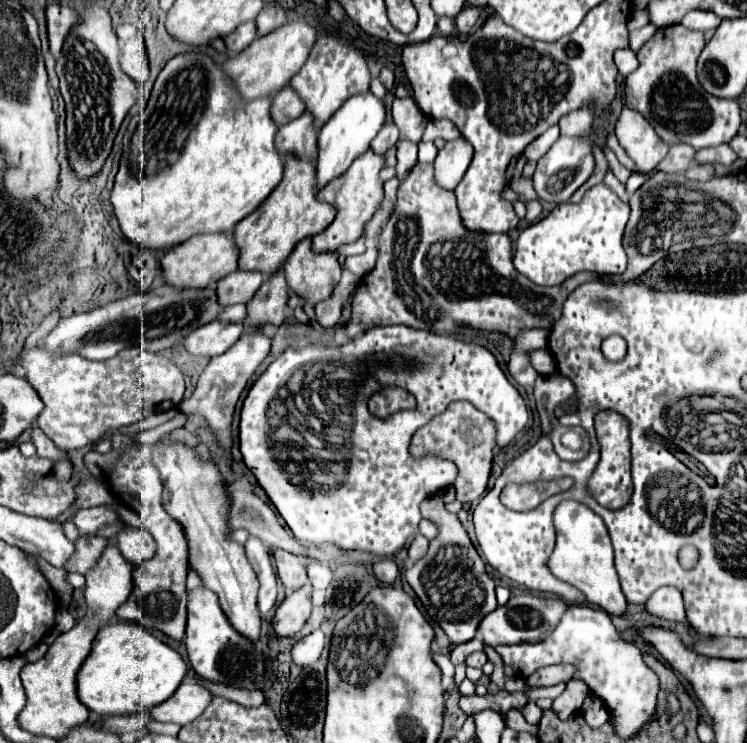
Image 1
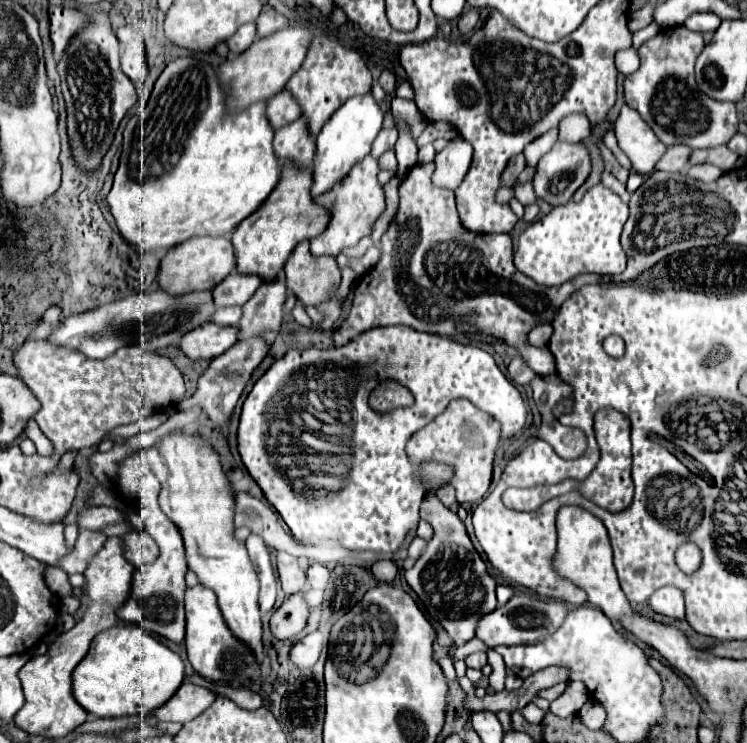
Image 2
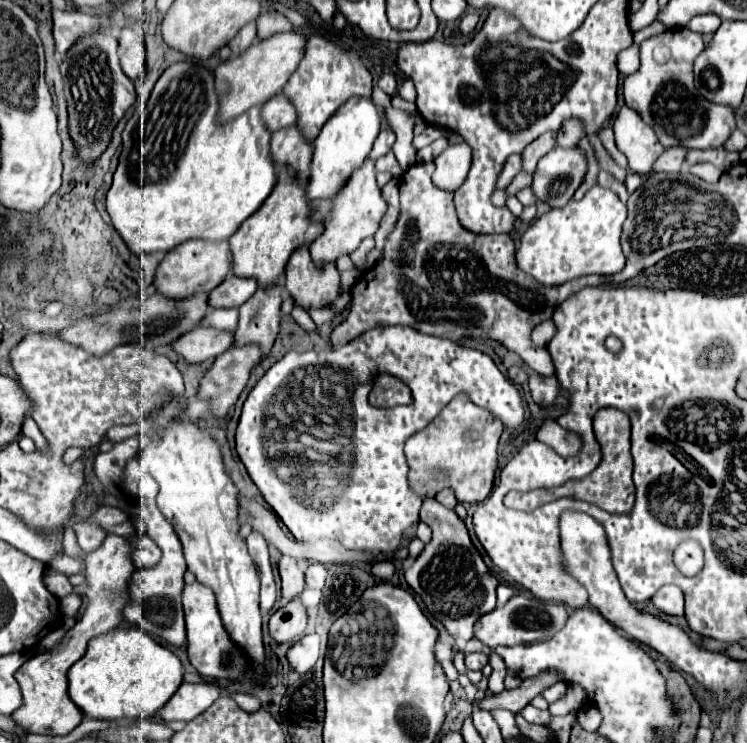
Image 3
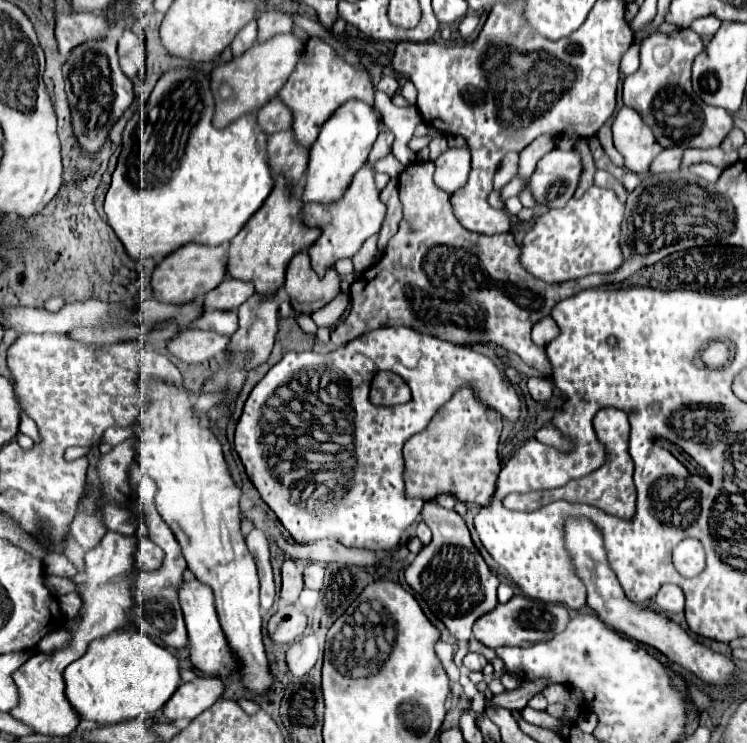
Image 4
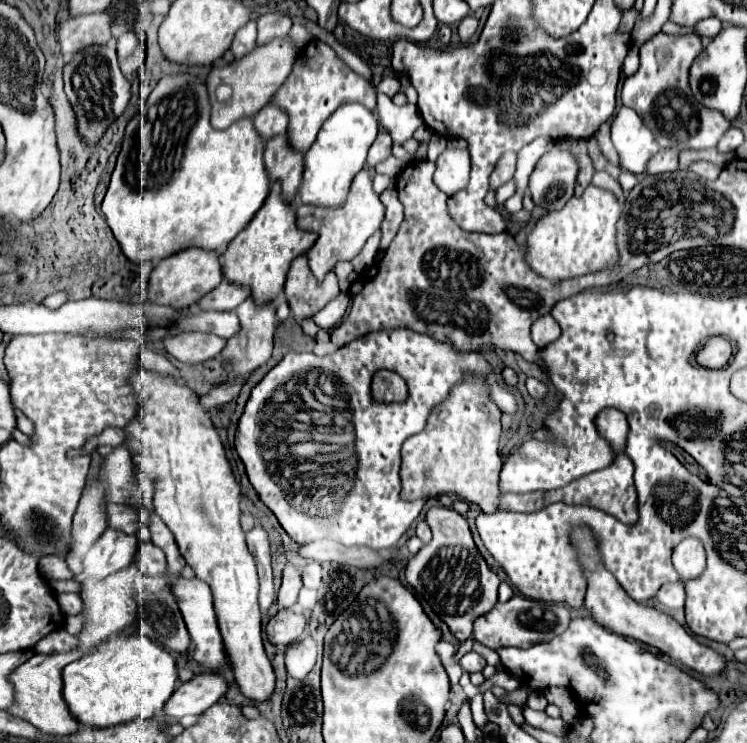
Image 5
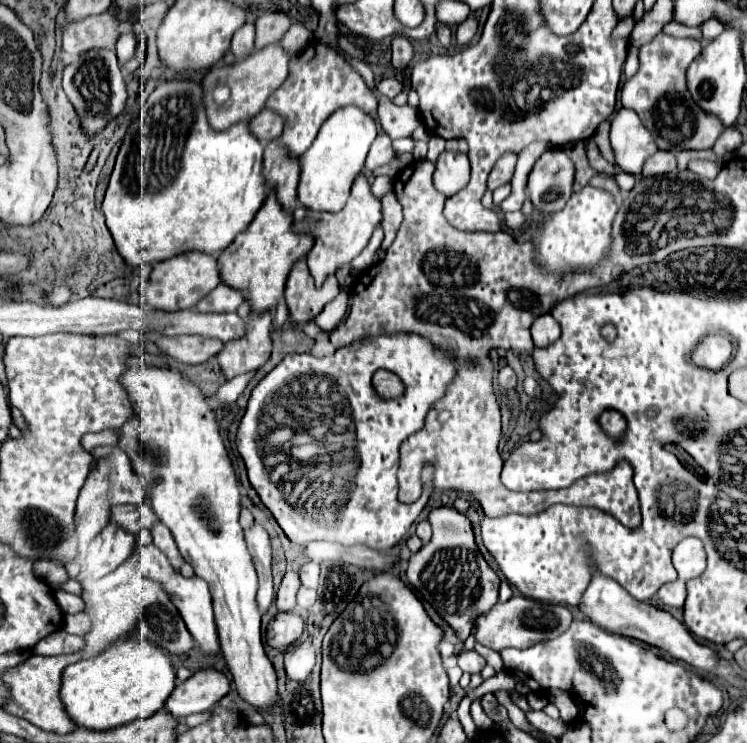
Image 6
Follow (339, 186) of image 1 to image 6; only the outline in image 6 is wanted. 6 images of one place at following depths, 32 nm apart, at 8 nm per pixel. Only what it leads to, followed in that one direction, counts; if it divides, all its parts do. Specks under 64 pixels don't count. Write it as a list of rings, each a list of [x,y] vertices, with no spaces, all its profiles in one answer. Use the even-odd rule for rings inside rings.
[[[358,176],[352,186],[350,198],[340,212],[320,214],[320,212],[312,212],[312,210],[306,210],[300,206],[294,210],[292,216],[294,216],[292,230],[310,234],[314,238],[314,246],[308,252],[306,262],[308,262],[308,268],[310,268],[310,274],[312,274],[316,286],[322,286],[328,276],[336,274],[342,266],[350,264],[366,248],[376,224],[382,220],[382,208],[380,208],[380,202],[372,196],[366,176]]]

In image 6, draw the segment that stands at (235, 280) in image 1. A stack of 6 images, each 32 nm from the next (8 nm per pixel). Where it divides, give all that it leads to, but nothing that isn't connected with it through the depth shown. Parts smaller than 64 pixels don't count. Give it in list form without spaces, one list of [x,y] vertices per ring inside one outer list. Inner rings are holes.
[[[220,284],[204,300],[200,300],[196,304],[196,310],[198,312],[226,314],[226,312],[236,312],[242,302],[244,302],[244,296],[240,292],[236,292],[234,288],[228,288],[226,284]]]

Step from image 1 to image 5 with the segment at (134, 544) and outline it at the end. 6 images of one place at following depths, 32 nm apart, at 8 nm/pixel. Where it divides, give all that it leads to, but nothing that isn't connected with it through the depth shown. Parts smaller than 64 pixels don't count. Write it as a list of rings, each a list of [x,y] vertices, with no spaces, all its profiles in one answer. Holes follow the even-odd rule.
[[[152,542],[140,544],[136,560],[138,560],[138,566],[142,568],[142,574],[146,574],[146,576],[166,576],[166,556]]]

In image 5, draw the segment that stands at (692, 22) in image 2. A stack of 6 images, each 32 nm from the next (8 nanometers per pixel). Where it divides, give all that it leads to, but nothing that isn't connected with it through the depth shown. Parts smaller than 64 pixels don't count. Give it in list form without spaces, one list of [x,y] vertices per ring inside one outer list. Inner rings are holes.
[[[708,18],[708,20],[702,20],[700,24],[696,24],[696,30],[700,36],[706,36],[706,38],[714,38],[716,34],[720,34],[722,30],[722,22],[718,18]]]

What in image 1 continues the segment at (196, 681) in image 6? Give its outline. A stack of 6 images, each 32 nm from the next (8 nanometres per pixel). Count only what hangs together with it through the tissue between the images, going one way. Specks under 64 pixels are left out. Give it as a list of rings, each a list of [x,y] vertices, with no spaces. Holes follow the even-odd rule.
[[[182,682],[180,688],[162,704],[152,708],[152,718],[158,722],[176,722],[180,726],[196,720],[210,704],[212,694],[194,682]]]

